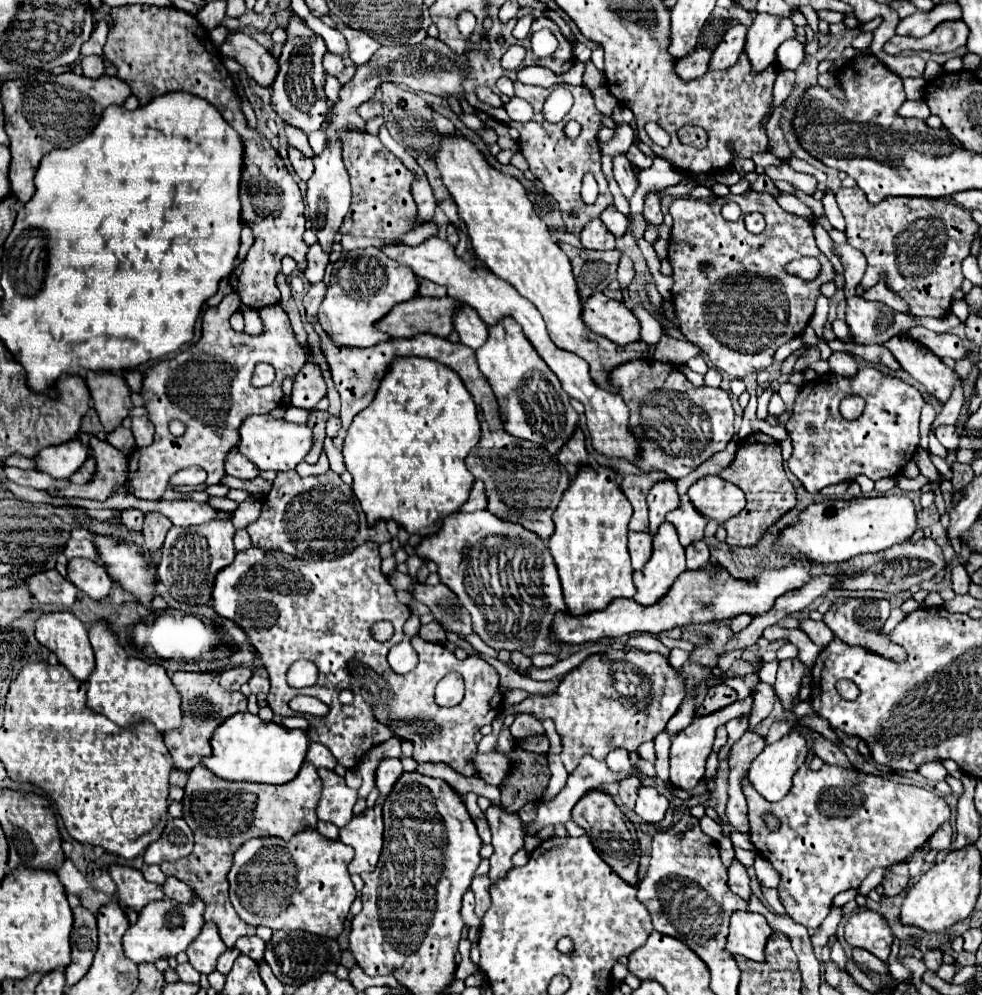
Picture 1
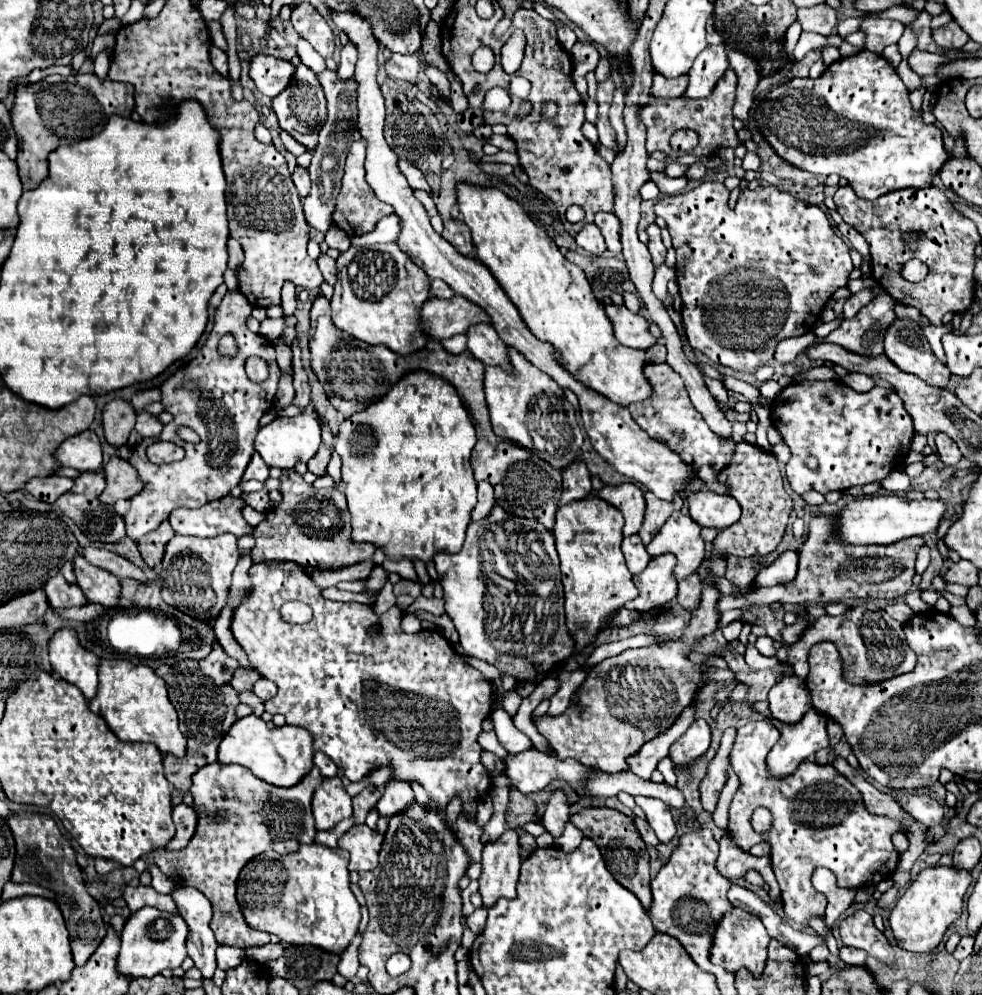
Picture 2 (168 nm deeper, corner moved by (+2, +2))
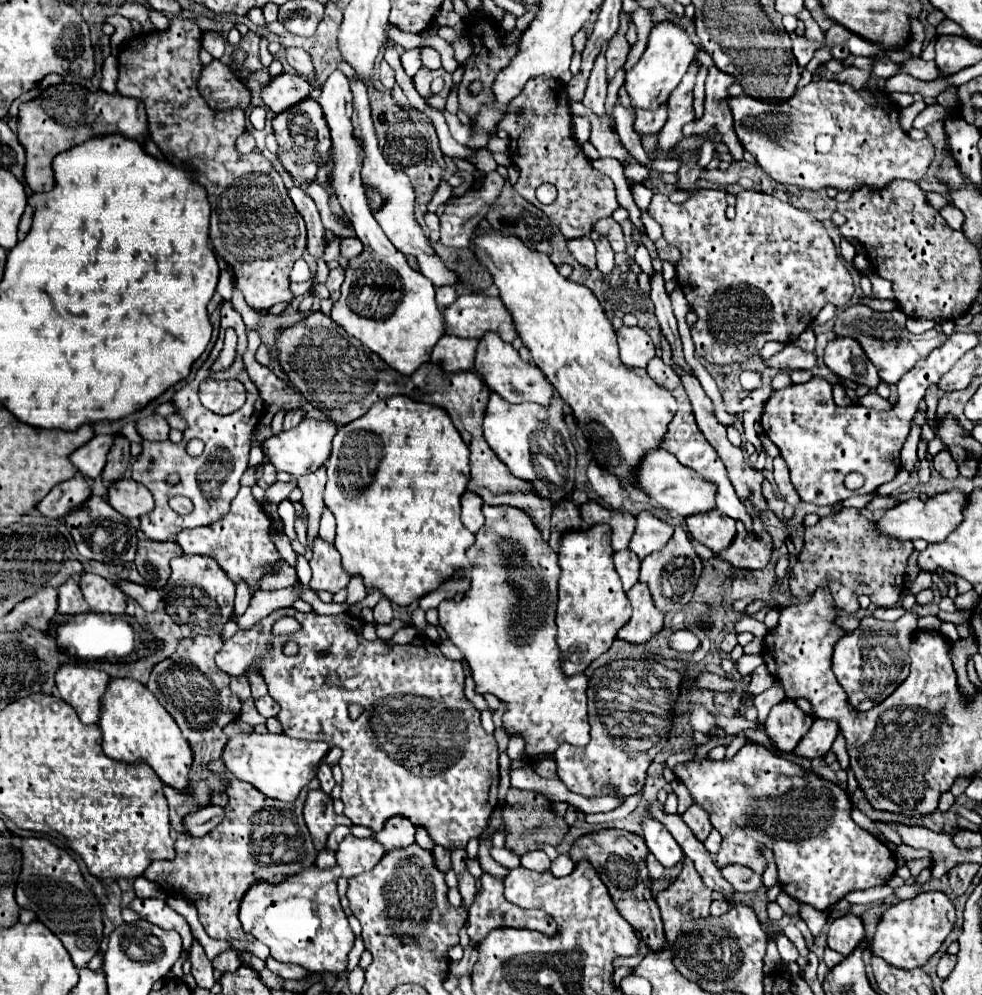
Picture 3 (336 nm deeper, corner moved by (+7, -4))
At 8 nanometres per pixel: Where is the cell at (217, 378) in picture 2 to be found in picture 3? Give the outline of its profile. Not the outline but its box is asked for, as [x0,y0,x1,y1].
[131,301,265,541]

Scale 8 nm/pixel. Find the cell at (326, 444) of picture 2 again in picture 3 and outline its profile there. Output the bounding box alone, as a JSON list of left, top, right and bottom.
[297,467,327,549]

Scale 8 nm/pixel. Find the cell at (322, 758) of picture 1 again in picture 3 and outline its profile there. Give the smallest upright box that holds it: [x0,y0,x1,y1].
[317,763,333,793]

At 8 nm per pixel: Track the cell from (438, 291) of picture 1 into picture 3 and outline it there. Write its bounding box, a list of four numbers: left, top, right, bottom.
[437,285,457,309]

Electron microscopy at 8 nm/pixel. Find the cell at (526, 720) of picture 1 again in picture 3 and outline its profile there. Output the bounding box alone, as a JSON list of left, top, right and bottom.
[555,525,631,675]

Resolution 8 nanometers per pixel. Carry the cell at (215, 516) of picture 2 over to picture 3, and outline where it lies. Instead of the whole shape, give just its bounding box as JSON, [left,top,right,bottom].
[177,487,283,595]

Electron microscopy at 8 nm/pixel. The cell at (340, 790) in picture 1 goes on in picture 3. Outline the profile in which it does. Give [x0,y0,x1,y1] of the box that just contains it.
[303,791,353,851]

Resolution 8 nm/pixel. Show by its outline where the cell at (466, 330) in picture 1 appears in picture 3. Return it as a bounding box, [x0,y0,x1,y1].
[475,333,553,405]

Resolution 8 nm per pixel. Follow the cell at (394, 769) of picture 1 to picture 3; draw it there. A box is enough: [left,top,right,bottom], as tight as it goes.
[375,817,415,853]

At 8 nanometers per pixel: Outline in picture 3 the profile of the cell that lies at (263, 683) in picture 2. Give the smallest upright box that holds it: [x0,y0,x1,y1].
[255,695,281,717]

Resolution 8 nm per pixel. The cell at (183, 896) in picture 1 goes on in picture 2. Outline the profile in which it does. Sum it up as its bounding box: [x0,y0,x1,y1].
[170,887,218,979]

